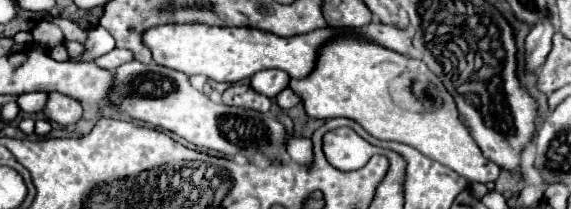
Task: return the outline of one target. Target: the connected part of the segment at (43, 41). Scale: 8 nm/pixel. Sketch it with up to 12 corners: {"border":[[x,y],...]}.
{"border":[[40,21],[30,33],[42,49],[64,41],[56,25]]}

